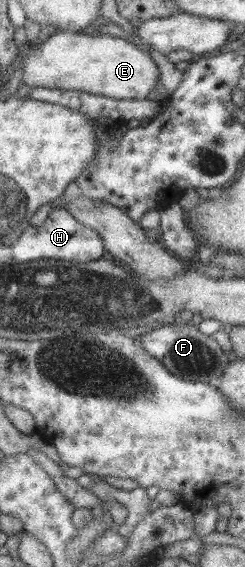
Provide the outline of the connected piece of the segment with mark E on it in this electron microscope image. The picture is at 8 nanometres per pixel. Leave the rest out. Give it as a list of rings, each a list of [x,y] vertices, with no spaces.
[[[56,31],[42,44],[29,44],[21,51],[21,81],[30,87],[56,87],[84,91],[116,100],[144,99],[158,80],[158,68],[146,51],[134,46],[131,39],[112,38],[106,34]]]

